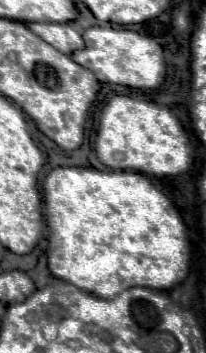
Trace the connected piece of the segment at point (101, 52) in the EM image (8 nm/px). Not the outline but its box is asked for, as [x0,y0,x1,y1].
[68,21,166,90]

